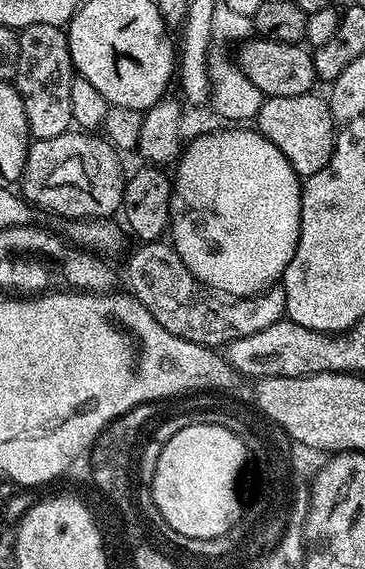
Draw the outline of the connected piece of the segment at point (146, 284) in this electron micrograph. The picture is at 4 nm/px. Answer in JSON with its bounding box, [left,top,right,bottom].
[123,242,285,346]

